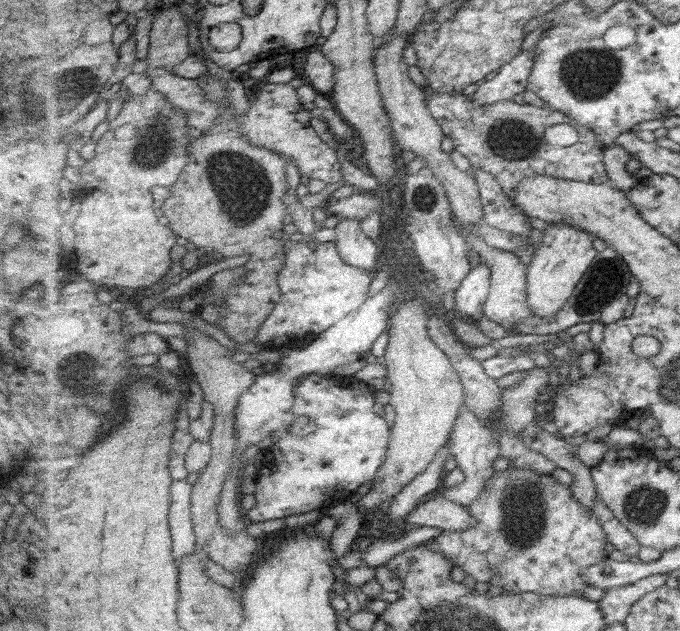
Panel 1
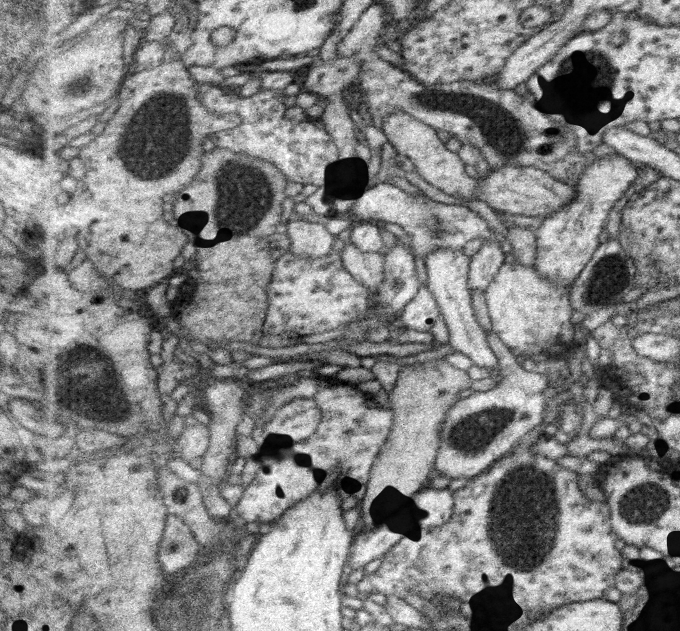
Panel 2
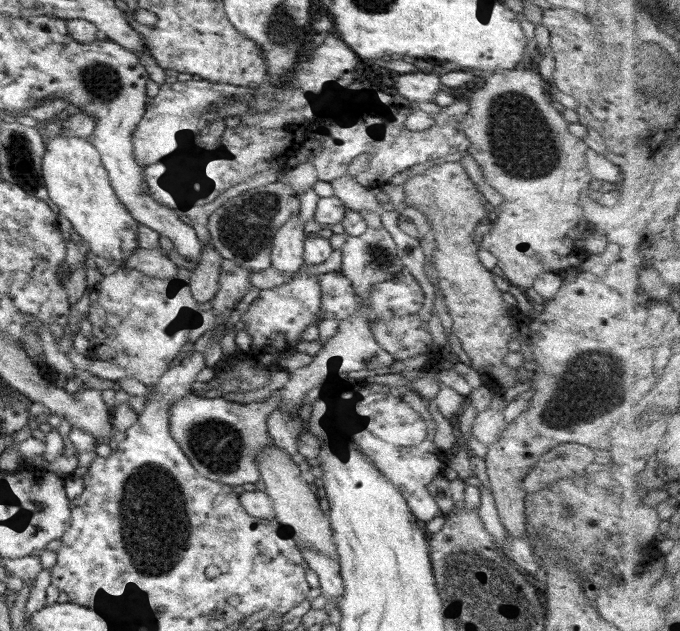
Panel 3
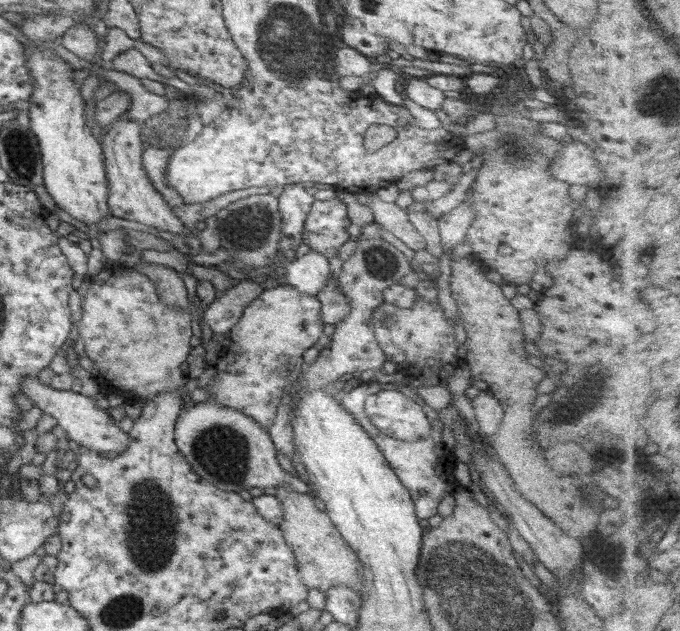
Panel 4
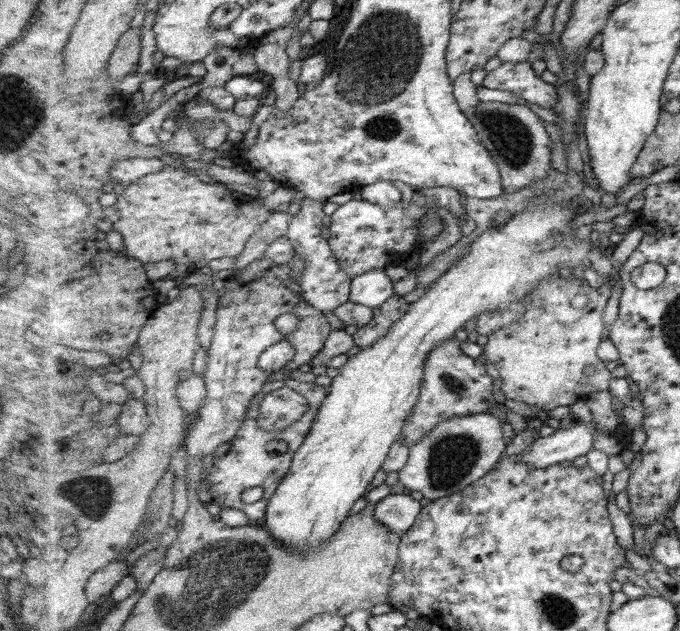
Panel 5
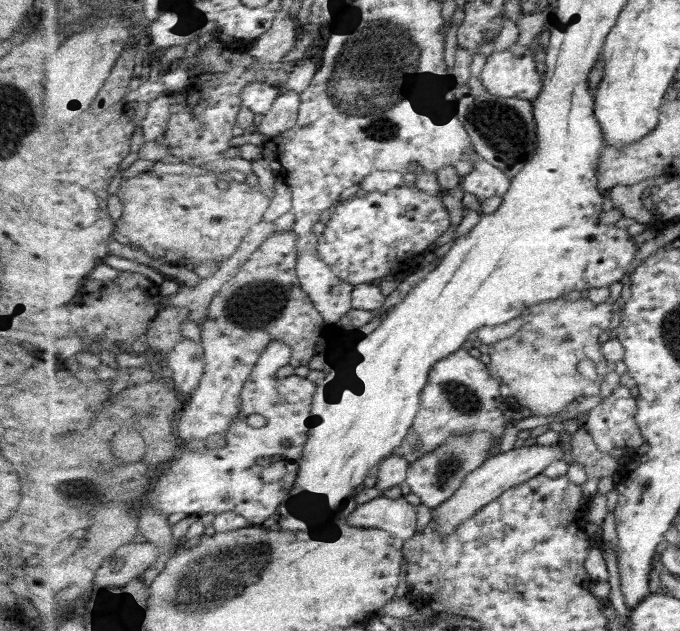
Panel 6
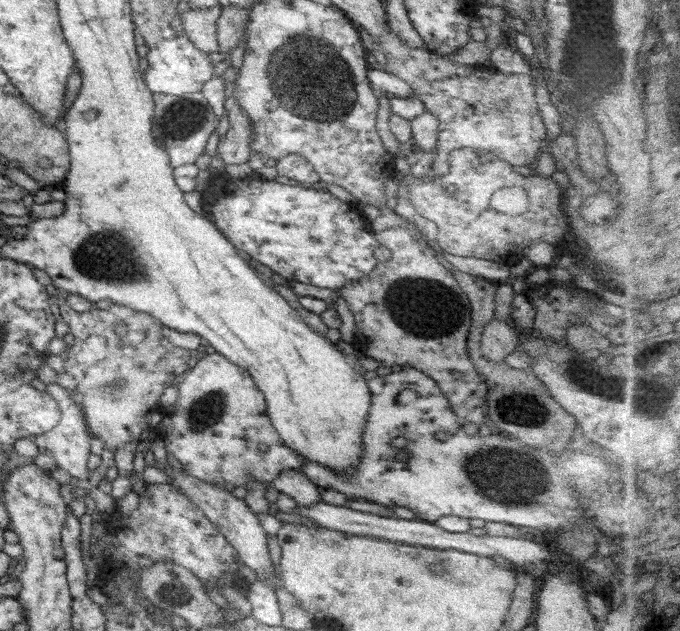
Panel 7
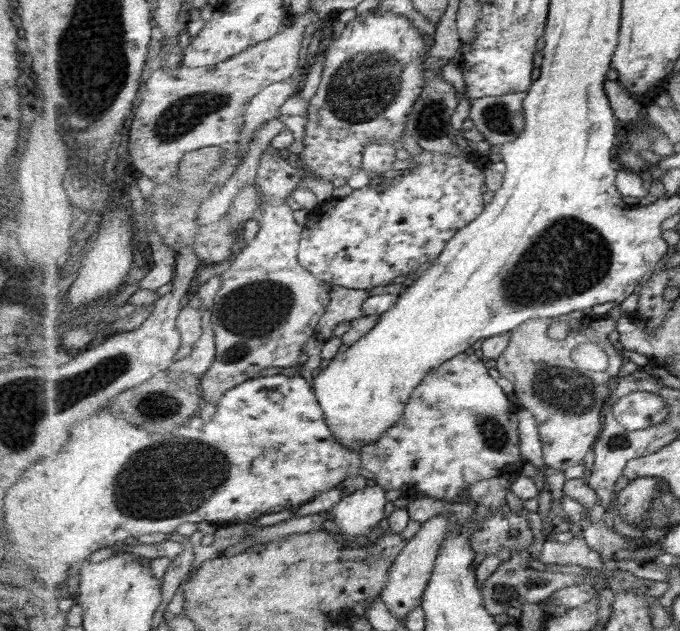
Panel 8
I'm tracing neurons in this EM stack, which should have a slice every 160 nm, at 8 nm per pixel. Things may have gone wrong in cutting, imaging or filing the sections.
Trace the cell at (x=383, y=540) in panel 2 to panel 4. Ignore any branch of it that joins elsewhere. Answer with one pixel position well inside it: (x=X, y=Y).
(x=341, y=603)

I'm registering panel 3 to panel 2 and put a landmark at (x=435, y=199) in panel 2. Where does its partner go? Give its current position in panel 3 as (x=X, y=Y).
(x=244, y=199)

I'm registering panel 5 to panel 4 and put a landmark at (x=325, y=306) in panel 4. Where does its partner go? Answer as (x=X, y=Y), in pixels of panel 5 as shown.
(x=354, y=306)

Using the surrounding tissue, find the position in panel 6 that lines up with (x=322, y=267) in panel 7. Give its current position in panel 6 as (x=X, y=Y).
(x=357, y=267)

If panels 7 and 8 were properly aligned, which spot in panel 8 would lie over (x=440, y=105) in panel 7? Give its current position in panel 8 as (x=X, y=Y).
(x=239, y=105)

